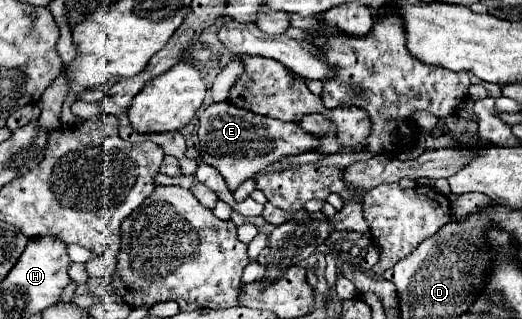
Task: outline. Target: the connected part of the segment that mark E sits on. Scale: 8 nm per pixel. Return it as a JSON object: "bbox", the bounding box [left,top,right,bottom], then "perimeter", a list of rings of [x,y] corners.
{"bbox":[197,100,317,192],"perimeter":[[[229,100],[211,104],[205,108],[205,112],[199,116],[197,136],[199,136],[199,144],[197,144],[199,154],[207,164],[215,166],[221,172],[231,192],[243,180],[261,172],[271,162],[289,154],[303,154],[317,148],[315,136],[307,134],[297,124],[259,116],[255,112],[249,112],[231,104]]]}

